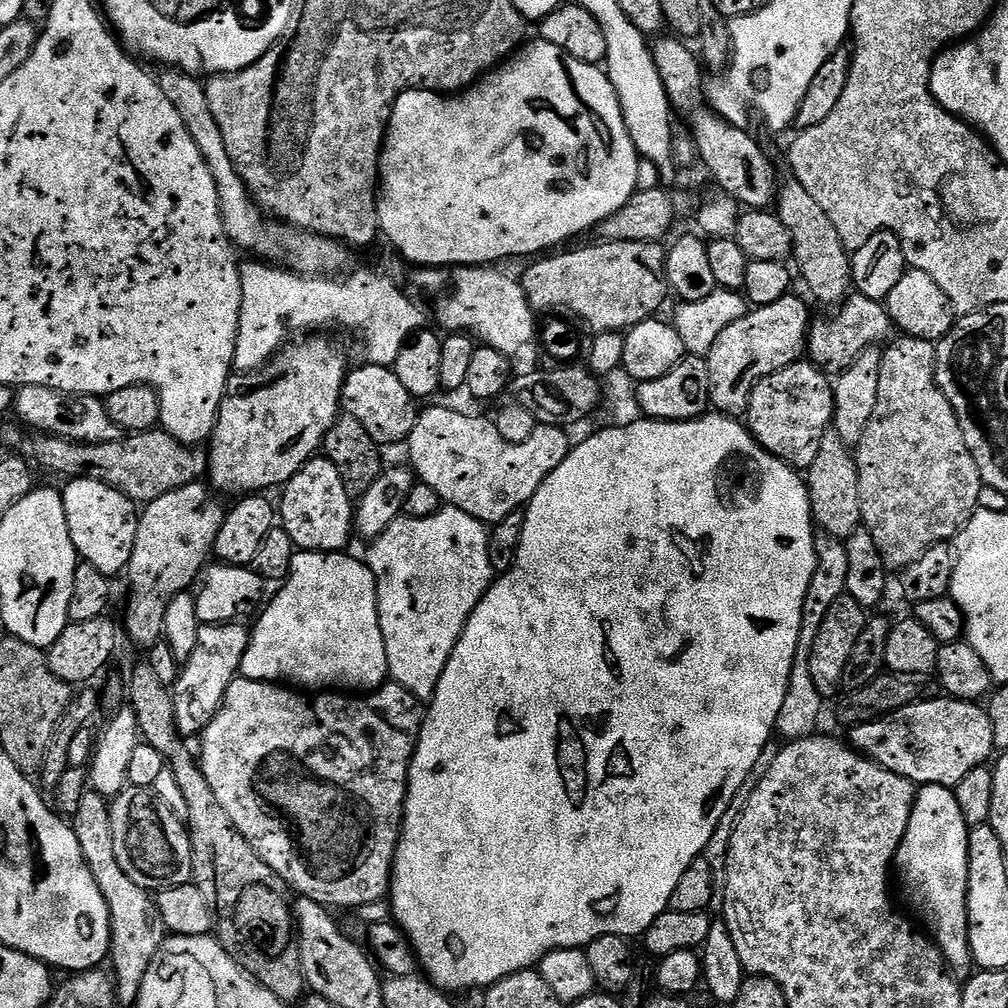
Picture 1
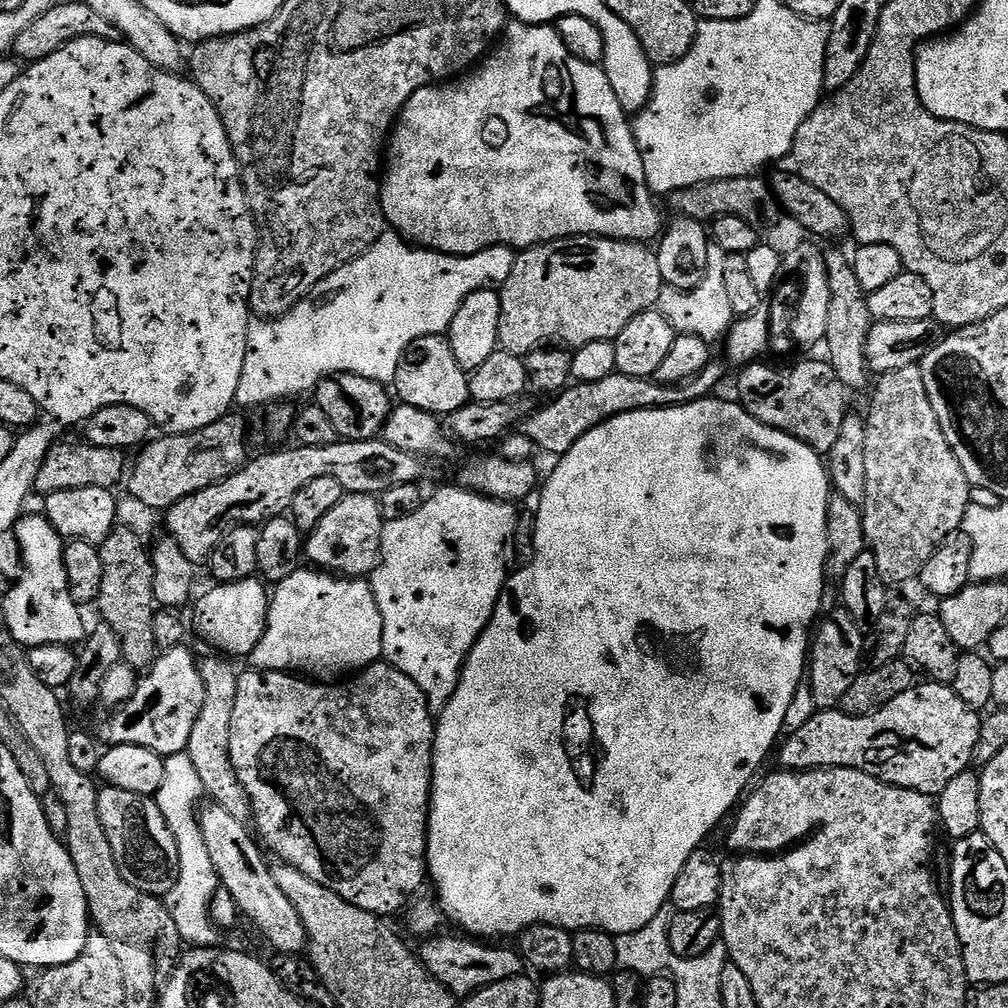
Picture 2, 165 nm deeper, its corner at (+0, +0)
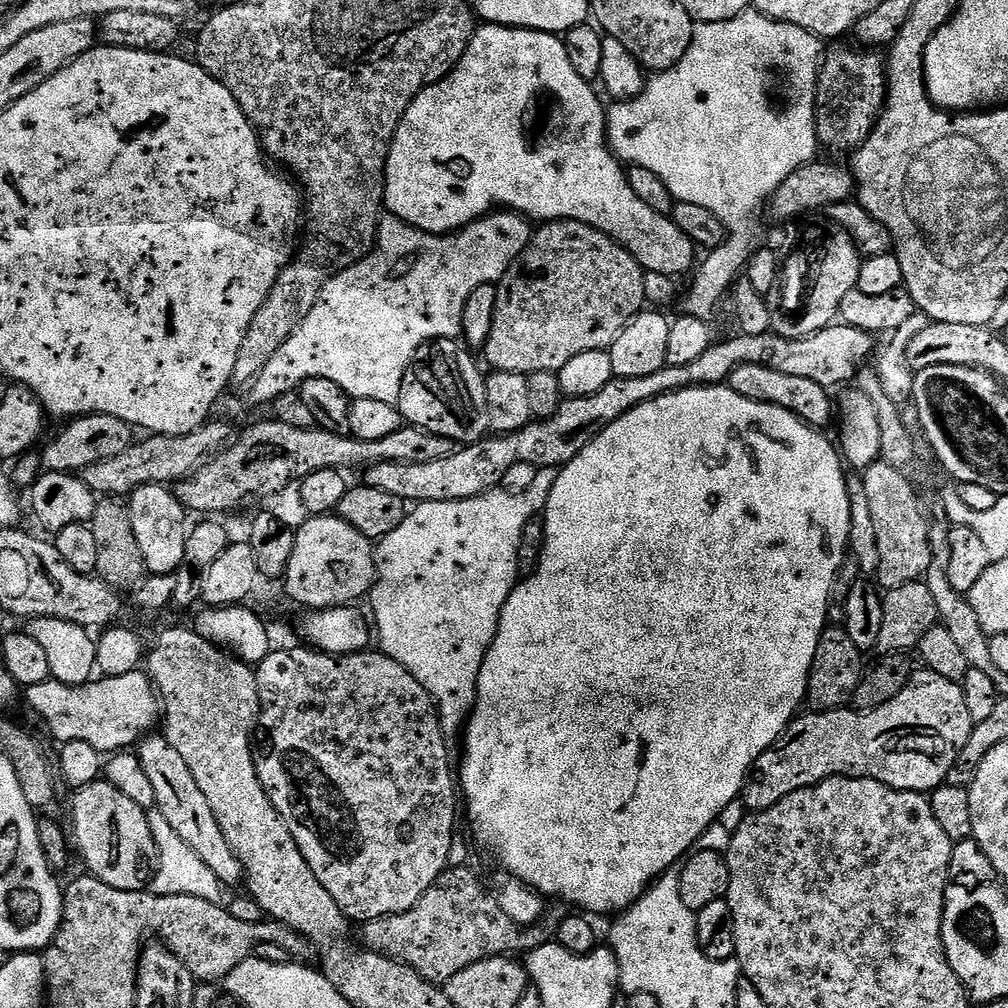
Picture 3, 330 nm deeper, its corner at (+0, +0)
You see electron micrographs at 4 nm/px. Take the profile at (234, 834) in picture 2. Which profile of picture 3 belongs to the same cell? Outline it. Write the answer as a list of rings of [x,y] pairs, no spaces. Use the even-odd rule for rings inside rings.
[[[148,734],[138,745],[138,755],[142,768],[154,785],[155,811],[161,812],[177,832],[178,838],[182,838],[182,842],[186,842],[186,846],[190,846],[190,850],[194,850],[194,854],[198,854],[198,858],[214,870],[221,885],[241,883],[244,868],[240,865],[240,859],[226,842],[226,834],[222,834],[222,826],[218,826],[218,818],[214,818],[214,810],[210,810],[206,794],[202,794],[198,782],[194,782],[194,774],[190,774],[190,766],[186,766],[182,754],[178,754],[178,750],[174,750],[162,734]]]

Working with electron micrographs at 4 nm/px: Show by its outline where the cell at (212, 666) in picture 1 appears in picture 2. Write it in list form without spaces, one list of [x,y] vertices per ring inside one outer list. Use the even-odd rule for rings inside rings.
[[[188,646],[161,651],[152,667],[137,679],[134,694],[101,726],[99,739],[108,746],[146,746],[146,750],[154,750],[162,757],[187,752],[190,734],[194,734],[194,724],[202,714],[205,698],[206,686],[198,656]]]

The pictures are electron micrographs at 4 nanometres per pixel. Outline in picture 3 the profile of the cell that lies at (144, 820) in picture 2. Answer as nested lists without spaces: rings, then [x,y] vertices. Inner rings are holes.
[[[104,778],[75,789],[71,795],[70,840],[75,855],[84,859],[88,867],[85,869],[106,886],[114,886],[114,890],[145,891],[158,868],[158,846],[150,830],[148,812]]]

